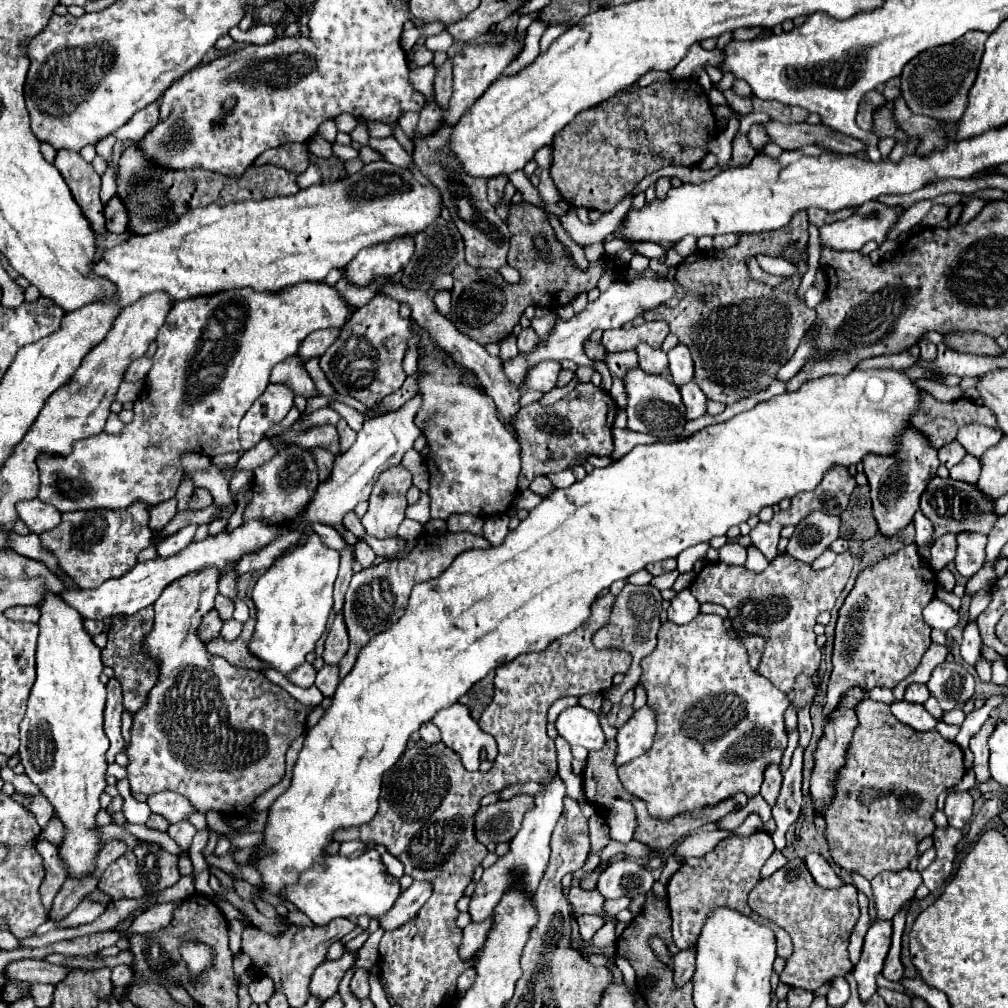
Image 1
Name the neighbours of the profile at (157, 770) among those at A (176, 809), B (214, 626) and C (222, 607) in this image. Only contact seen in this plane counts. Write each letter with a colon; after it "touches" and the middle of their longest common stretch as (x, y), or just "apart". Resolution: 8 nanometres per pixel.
A: touches (179, 793)
B: touches (199, 624)
C: touches (214, 600)

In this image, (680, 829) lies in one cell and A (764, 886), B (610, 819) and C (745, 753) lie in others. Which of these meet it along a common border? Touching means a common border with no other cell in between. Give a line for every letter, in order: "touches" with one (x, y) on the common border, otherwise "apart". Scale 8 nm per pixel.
A: apart
B: touches (636, 823)
C: touches (663, 820)

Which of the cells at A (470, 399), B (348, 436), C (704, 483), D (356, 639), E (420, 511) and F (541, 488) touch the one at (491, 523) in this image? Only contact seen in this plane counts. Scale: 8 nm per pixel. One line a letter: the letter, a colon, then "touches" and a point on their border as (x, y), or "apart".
A: touches (496, 514)
B: apart
C: touches (503, 541)
D: touches (487, 540)
E: apart
F: apart

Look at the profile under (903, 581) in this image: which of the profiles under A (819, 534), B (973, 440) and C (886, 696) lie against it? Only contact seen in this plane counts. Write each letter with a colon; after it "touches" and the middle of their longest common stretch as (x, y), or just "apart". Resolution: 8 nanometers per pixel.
A: apart
B: apart
C: touches (879, 686)

